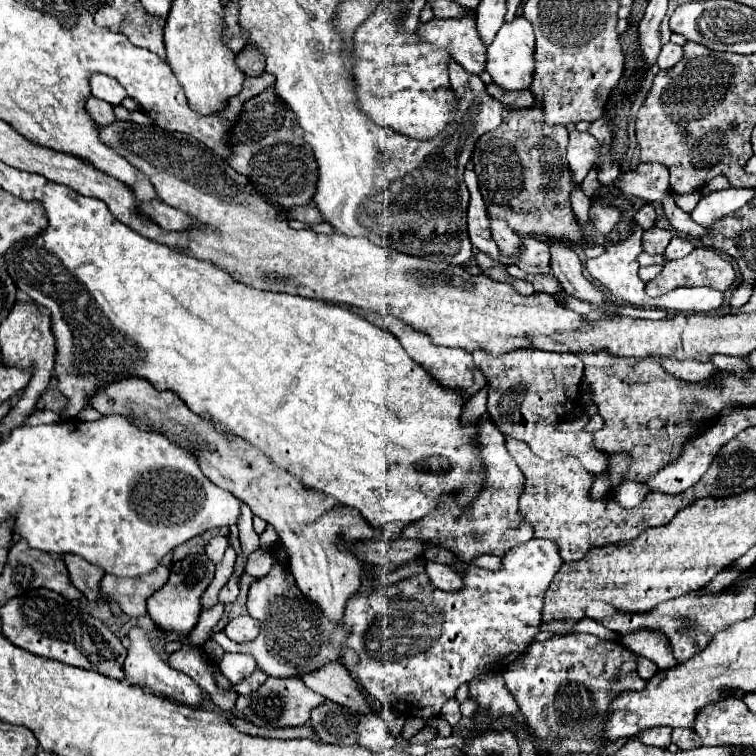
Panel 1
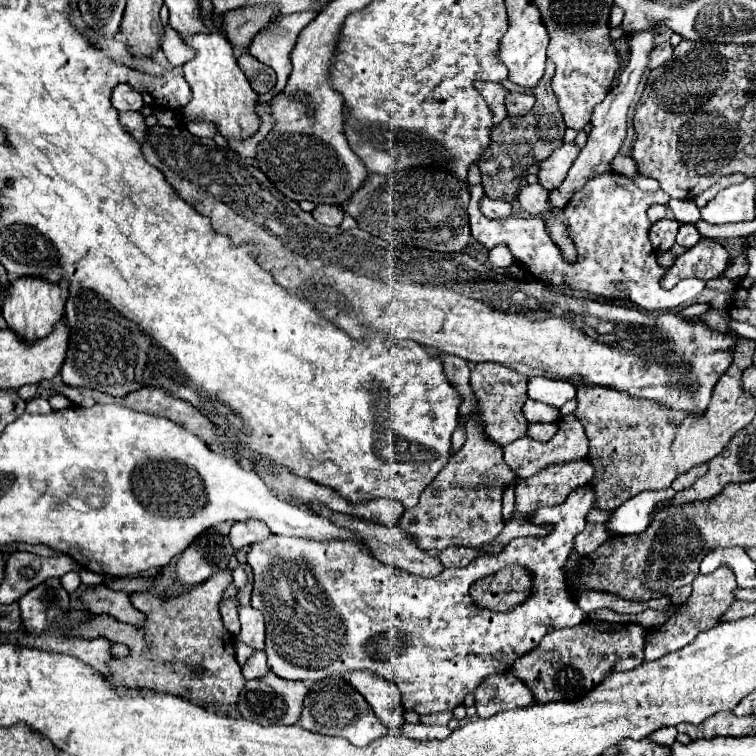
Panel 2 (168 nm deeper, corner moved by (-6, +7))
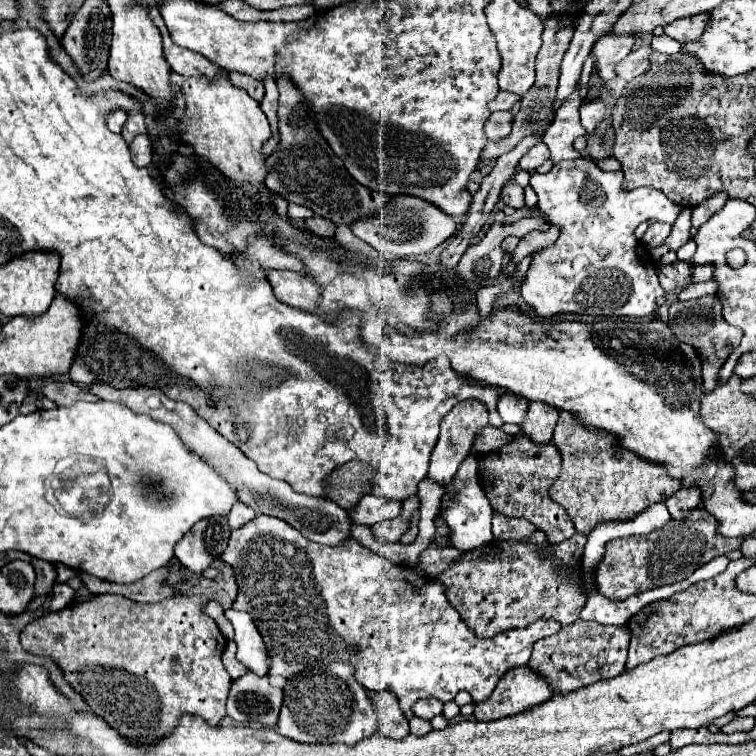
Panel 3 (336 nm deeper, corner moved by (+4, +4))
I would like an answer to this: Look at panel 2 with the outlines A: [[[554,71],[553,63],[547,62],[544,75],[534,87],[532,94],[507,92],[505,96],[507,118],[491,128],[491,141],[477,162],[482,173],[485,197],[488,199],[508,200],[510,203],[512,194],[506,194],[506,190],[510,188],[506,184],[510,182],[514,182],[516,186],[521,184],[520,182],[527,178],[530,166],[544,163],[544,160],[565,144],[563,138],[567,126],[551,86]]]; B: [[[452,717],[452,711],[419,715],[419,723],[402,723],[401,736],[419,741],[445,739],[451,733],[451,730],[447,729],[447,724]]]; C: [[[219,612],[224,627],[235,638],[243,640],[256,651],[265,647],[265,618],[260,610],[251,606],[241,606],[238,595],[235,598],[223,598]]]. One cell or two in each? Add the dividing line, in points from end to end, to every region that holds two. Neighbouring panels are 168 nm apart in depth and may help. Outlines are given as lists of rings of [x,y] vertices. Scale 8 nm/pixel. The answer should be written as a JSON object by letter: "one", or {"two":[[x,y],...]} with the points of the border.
{"A":{"two":[[533,93],[535,99],[530,109],[521,115],[507,116]]},"B":{"two":[[419,723],[436,724],[446,727]]},"C":{"two":[[241,606],[238,609],[240,628],[237,637]]}}

